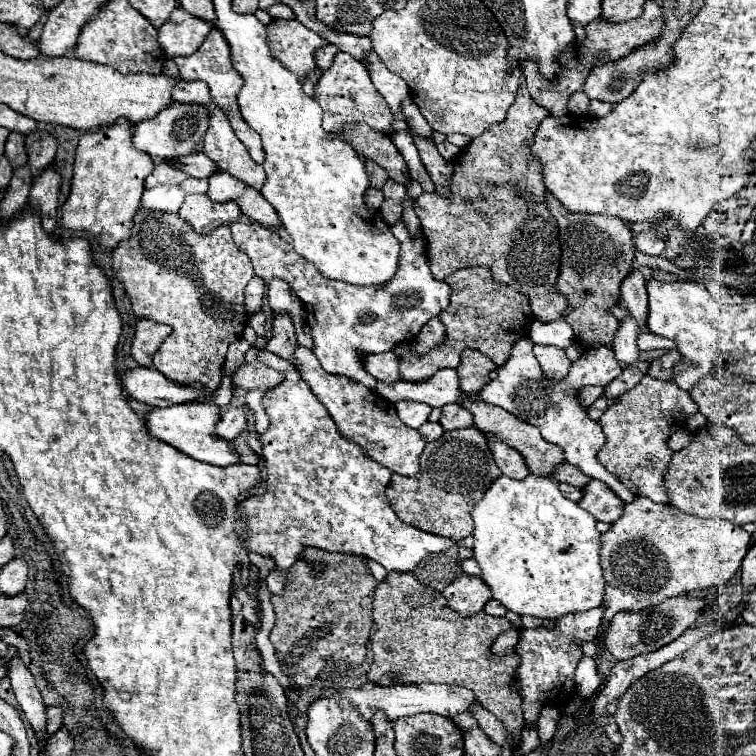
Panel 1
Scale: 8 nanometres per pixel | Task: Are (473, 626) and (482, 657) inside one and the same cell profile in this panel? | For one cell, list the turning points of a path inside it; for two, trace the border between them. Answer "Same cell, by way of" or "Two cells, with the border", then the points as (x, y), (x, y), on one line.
Same cell, by way of (468, 638)

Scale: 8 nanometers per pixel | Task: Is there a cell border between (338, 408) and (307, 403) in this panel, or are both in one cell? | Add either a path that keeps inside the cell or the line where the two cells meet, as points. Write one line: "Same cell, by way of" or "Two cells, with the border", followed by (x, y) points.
Two cells, with the border (300, 377), (310, 386), (311, 392), (316, 396), (316, 399), (326, 407), (332, 421), (337, 425), (338, 431), (342, 436)

